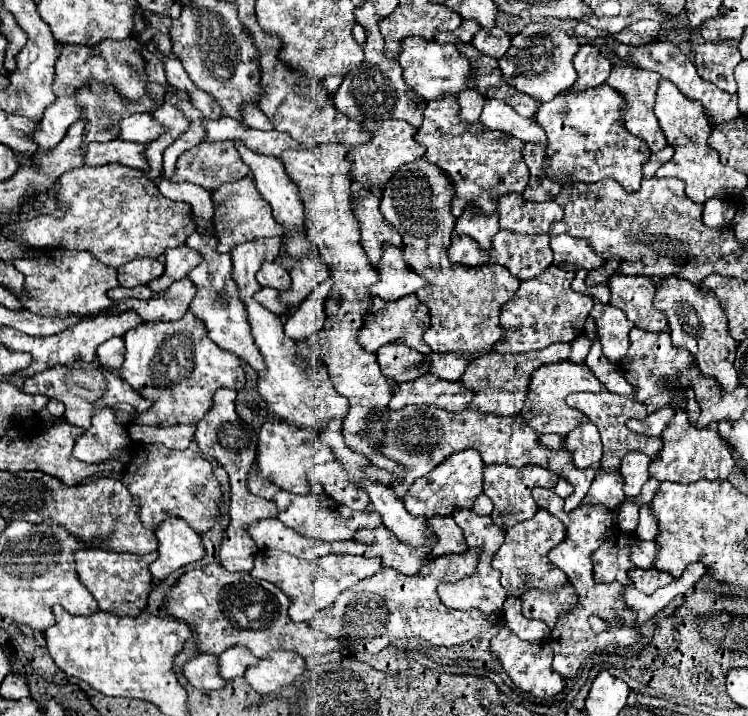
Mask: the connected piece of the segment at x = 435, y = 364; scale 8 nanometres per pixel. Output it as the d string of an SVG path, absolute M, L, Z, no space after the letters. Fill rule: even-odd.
M430 354L428 364L430 364L430 374L440 376L442 380L456 382L460 380L464 368L472 362L472 356L458 356L458 354Z

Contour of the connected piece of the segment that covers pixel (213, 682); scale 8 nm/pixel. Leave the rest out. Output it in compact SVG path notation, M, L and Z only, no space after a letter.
M198 654L182 666L182 674L194 688L218 690L224 688L226 680L218 676L218 658L212 654Z

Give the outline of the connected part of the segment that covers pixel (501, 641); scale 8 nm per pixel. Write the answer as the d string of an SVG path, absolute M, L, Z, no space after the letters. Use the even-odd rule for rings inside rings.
M504 626L504 630L500 630L490 640L490 650L496 652L496 656L500 658L506 674L524 692L528 692L536 698L552 698L552 696L562 692L564 680L558 672L552 672L552 648L548 644L548 640L544 640L544 642L524 642L510 628Z

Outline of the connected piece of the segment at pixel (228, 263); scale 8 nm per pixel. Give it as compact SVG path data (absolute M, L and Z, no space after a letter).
M190 216L192 222L196 224L194 232L186 238L184 244L188 244L190 248L194 248L196 252L200 252L202 262L188 274L188 280L194 284L196 288L196 296L190 302L188 312L192 312L198 320L202 320L202 324L206 326L206 334L210 340L214 340L216 344L220 344L220 348L244 358L256 372L260 372L260 368L264 368L262 356L258 346L254 344L252 332L250 332L250 324L248 324L248 312L246 312L246 304L240 300L240 288L232 278L232 260L230 254L220 254L216 250L218 240L214 236L206 236L204 230L212 224L210 220L204 220L200 216Z

